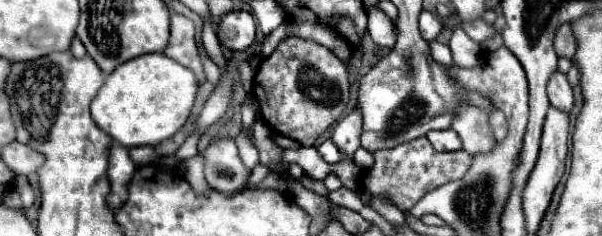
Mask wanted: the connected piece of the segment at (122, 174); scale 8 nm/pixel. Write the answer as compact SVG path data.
M113 143L109 155L109 181L111 181L111 195L109 203L119 209L127 201L127 183L131 181L135 171L135 163L129 157L127 147Z

